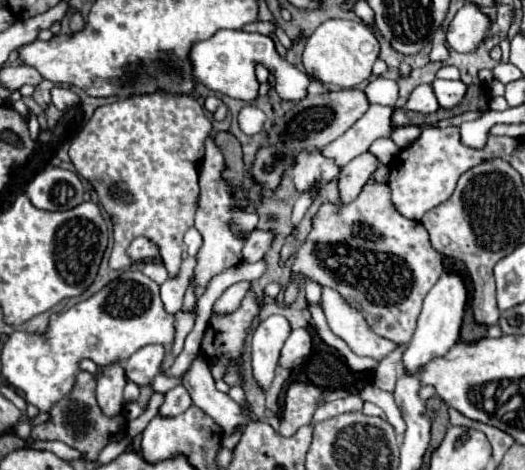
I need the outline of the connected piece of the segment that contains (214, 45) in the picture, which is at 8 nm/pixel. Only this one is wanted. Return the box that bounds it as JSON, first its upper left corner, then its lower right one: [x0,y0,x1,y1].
[191,30,309,102]

